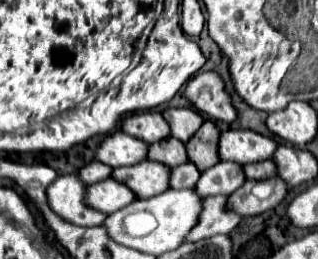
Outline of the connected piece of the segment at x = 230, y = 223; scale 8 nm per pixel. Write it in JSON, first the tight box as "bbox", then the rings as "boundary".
{"bbox":[187,197,241,243],"boundary":[[[207,197],[203,201],[203,213],[199,215],[199,225],[187,233],[187,243],[195,243],[213,235],[229,233],[241,223],[241,215],[225,209],[227,197]]]}

